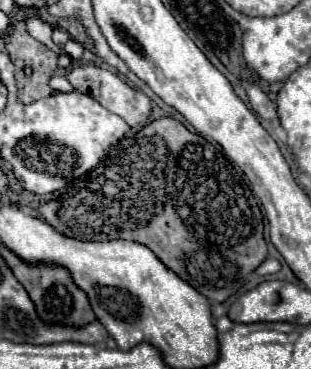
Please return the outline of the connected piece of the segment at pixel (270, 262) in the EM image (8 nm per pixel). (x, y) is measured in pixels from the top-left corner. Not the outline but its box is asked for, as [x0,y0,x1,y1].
[256,258,280,276]

